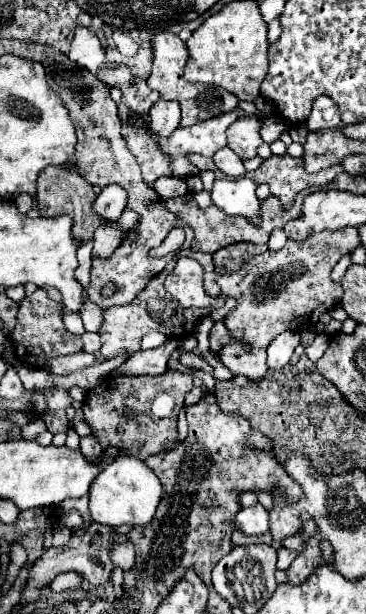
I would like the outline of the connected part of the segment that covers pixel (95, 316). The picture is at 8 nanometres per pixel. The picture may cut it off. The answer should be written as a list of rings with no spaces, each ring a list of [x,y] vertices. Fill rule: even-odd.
[[[83,291],[83,307],[81,307],[81,319],[85,325],[85,331],[99,331],[101,323],[103,323],[103,311],[99,311],[99,307],[95,307],[95,303],[91,303]]]

